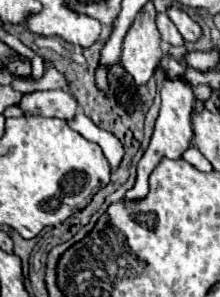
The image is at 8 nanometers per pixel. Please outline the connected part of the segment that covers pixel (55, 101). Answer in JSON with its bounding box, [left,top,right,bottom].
[18,90,78,120]

